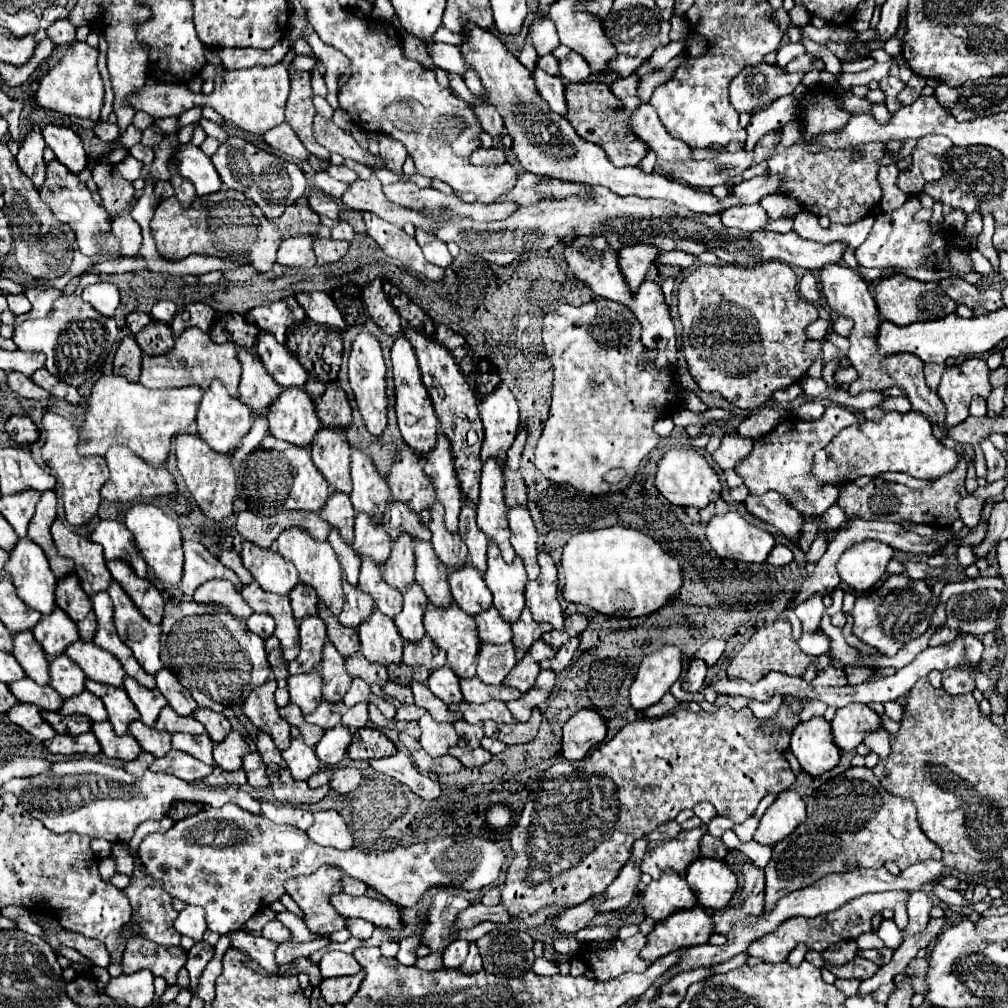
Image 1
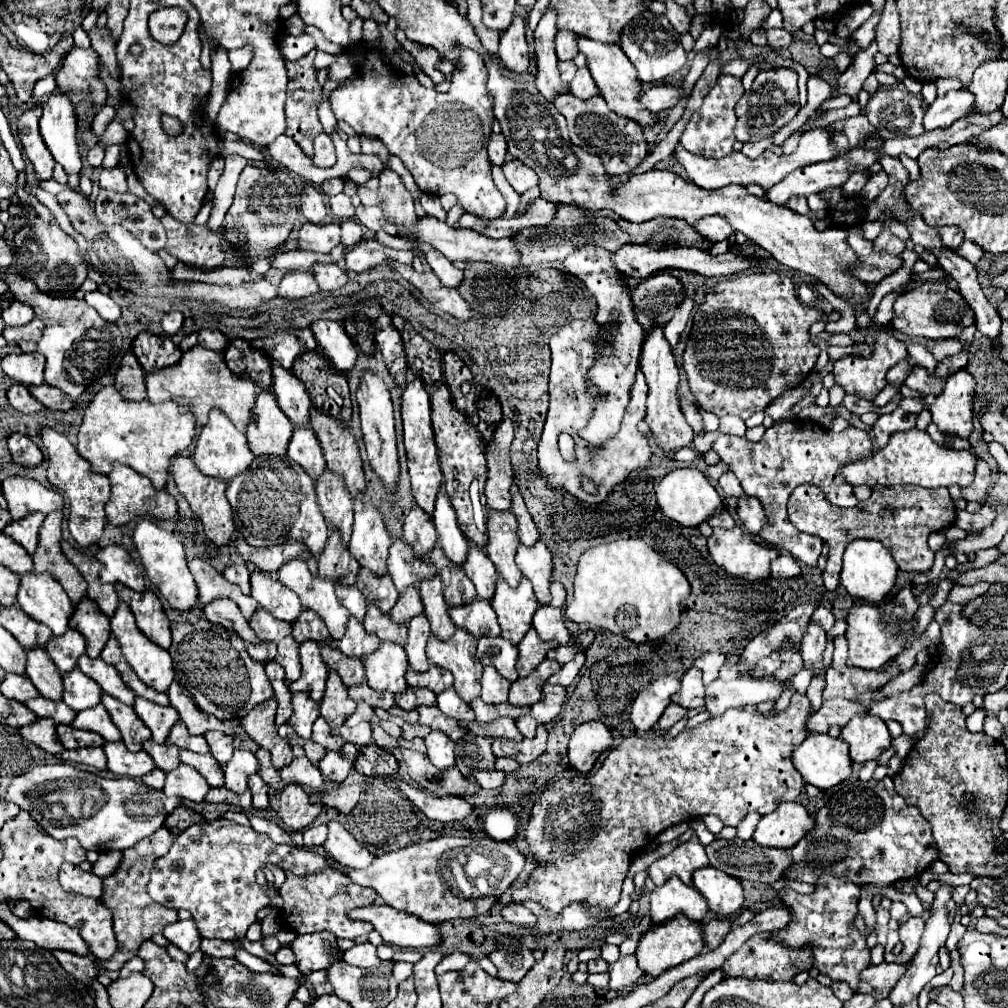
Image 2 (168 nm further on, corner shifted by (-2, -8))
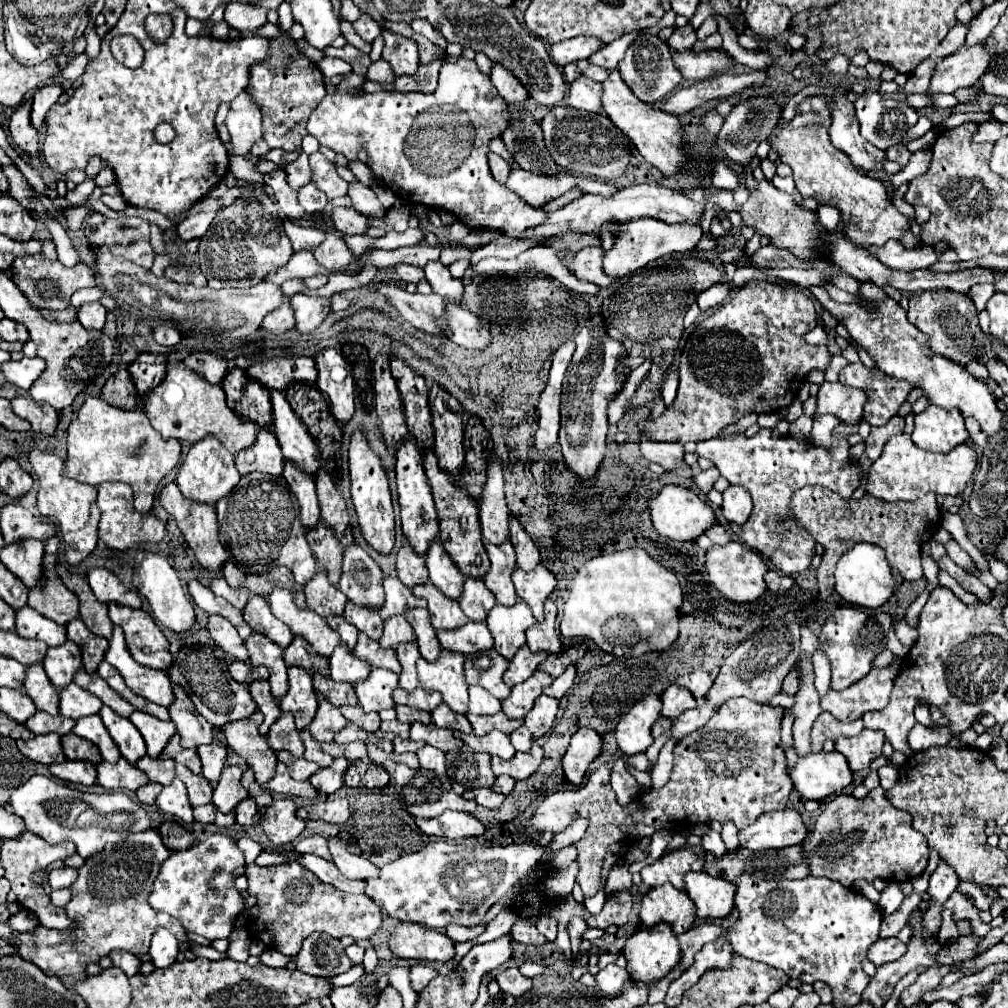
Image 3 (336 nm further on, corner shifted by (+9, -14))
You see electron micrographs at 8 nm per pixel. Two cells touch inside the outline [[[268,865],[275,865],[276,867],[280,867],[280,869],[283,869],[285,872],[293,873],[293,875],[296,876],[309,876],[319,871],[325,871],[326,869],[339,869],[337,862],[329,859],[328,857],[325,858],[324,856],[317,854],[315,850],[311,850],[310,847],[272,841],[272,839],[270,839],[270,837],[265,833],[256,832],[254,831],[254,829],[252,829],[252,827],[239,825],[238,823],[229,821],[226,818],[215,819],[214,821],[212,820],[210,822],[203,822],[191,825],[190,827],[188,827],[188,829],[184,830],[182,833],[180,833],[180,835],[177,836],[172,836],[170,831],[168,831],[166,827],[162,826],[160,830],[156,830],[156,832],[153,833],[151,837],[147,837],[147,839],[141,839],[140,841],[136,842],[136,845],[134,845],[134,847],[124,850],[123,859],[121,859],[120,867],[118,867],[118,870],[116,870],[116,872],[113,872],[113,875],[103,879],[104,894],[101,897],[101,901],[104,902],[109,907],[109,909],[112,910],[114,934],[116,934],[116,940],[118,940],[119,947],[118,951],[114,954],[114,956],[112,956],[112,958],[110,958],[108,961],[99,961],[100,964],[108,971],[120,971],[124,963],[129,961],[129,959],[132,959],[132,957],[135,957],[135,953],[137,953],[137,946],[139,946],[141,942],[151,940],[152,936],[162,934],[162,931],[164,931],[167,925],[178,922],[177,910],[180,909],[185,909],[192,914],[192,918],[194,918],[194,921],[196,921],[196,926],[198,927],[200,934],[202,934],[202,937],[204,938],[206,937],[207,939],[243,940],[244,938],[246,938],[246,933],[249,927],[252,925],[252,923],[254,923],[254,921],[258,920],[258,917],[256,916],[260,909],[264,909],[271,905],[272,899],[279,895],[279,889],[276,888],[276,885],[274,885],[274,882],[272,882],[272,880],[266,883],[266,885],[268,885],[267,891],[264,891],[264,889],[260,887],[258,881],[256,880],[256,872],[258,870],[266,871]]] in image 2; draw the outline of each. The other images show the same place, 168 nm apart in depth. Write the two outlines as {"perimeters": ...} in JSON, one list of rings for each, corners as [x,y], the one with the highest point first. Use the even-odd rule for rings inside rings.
{"perimeters":[[[[226,818],[191,825],[180,835],[175,836],[168,853],[158,857],[150,870],[147,892],[150,898],[164,907],[175,910],[186,910],[192,914],[196,926],[207,939],[238,940],[246,938],[249,927],[258,920],[257,913],[271,905],[272,899],[279,895],[279,889],[270,880],[267,891],[264,891],[256,880],[256,872],[265,870],[267,866],[280,867],[285,872],[296,876],[309,876],[326,869],[339,869],[337,862],[317,854],[307,846],[286,844],[272,841],[265,833],[254,831],[252,827],[239,825]]],[[[162,826],[151,837],[141,839],[136,842],[134,847],[124,850],[118,870],[113,872],[113,875],[103,879],[104,894],[101,901],[112,910],[114,934],[116,934],[116,940],[119,944],[118,951],[112,958],[108,961],[99,961],[106,970],[120,971],[124,963],[135,957],[137,946],[141,942],[151,940],[152,936],[162,934],[167,925],[178,922],[177,910],[156,903],[147,892],[153,862],[158,857],[168,853],[173,845],[174,838],[175,836],[172,836],[170,831]]]]}

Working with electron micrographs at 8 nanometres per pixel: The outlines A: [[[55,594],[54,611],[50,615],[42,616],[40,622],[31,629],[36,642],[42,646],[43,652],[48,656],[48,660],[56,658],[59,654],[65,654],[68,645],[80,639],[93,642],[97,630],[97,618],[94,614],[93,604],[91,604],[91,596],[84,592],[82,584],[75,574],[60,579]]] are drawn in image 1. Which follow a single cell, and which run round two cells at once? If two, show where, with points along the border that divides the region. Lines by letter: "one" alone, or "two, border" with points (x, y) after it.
A: two, border (56, 606), (73, 621), (80, 638)

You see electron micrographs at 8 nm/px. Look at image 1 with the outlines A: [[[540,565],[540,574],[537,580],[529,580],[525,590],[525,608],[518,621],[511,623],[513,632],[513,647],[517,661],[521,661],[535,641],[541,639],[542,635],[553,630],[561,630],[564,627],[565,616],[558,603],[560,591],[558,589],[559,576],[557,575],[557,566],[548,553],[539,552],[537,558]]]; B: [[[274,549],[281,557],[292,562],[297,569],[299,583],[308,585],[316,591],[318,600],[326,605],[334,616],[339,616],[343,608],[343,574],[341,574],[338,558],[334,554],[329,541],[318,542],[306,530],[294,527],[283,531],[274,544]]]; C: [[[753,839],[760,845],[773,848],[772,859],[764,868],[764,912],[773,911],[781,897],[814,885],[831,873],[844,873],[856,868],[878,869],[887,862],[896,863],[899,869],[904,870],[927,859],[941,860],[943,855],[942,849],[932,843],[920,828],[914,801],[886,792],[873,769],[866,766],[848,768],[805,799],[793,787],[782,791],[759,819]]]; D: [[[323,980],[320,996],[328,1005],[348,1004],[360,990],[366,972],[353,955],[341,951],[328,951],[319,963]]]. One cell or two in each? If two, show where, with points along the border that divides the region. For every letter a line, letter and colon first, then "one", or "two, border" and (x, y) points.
A: two, border (525, 608), (530, 611), (531, 616), (535, 620), (547, 622), (553, 629)
B: one
C: two, border (805, 799), (805, 820), (773, 847)
D: two, border (362, 970), (356, 974), (323, 979)

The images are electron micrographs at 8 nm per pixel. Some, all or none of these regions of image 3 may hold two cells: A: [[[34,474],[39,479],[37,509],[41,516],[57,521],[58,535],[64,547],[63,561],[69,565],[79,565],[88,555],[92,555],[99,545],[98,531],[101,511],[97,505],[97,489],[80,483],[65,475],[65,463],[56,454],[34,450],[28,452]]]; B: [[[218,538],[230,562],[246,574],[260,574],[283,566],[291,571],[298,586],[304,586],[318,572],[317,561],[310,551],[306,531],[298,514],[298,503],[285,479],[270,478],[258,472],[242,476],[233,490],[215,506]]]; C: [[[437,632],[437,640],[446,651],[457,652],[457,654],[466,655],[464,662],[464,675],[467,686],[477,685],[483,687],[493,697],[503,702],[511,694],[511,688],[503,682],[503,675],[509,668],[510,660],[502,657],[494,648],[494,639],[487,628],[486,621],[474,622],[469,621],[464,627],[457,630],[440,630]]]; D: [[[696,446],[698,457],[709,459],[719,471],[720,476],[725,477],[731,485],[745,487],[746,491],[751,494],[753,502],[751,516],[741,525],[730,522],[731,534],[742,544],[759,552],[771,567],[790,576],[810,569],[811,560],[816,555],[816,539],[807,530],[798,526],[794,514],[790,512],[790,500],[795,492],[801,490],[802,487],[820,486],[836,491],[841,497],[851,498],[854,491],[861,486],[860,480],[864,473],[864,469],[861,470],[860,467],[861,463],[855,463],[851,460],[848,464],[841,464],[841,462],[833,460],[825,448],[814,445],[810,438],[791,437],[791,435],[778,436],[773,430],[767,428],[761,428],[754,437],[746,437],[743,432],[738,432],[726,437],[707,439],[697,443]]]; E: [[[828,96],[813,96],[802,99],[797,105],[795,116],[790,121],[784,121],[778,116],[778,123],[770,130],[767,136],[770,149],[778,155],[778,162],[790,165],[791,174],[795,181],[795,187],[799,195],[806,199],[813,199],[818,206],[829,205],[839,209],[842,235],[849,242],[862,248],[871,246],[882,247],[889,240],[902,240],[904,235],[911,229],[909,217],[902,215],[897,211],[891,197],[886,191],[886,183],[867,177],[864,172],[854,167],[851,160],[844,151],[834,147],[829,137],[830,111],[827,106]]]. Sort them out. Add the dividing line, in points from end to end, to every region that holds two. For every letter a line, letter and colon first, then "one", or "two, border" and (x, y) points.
A: one
B: one
C: two, border (493, 648), (478, 650), (466, 656)
D: one
E: one

